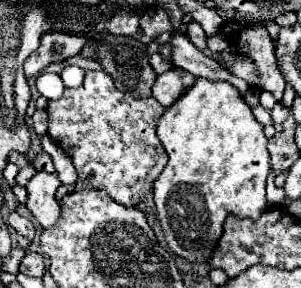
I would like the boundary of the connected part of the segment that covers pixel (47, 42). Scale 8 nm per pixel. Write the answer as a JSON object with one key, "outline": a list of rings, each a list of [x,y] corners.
{"outline":[[[51,32],[41,38],[41,46],[27,58],[25,62],[25,74],[37,76],[43,72],[51,62],[65,62],[81,52],[85,46],[85,36],[71,36],[63,32]]]}

